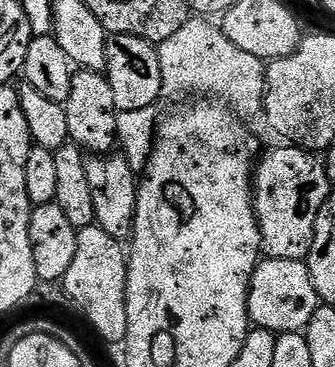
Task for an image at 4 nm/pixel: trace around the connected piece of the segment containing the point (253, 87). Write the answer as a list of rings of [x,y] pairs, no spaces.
[[[190,17],[171,37],[166,37],[156,48],[158,65],[162,65],[162,81],[165,92],[180,95],[185,91],[192,97],[211,97],[221,104],[227,105],[241,120],[249,121],[259,116],[264,109],[264,90],[268,69],[265,60],[254,57],[254,53],[246,53],[246,49],[238,49],[230,37],[215,22],[204,17]]]

